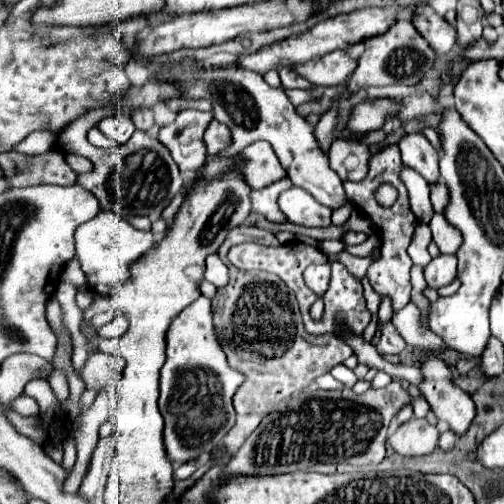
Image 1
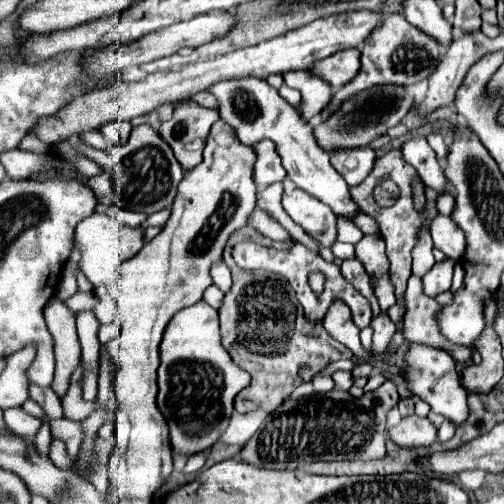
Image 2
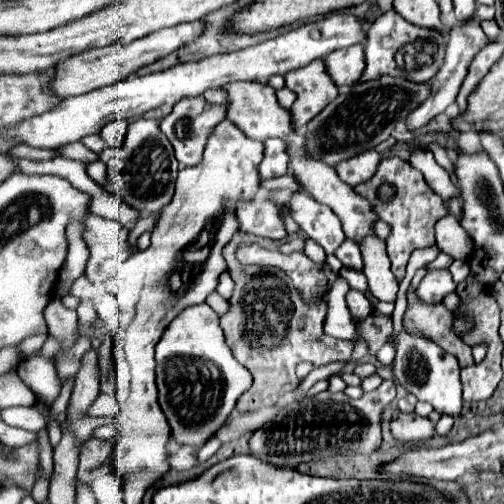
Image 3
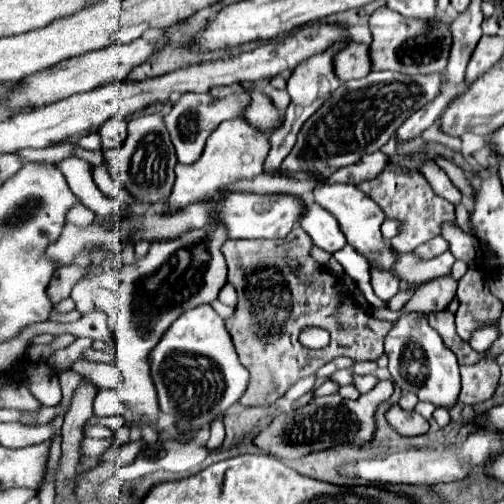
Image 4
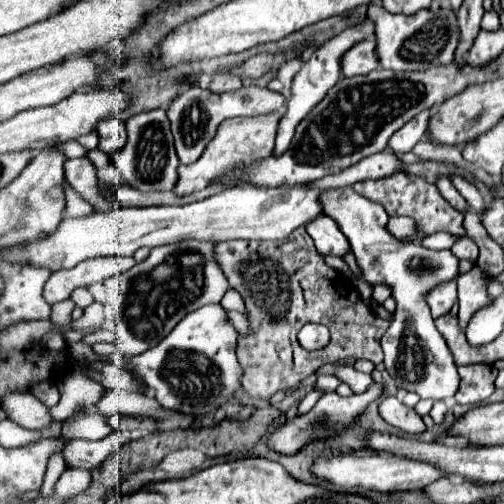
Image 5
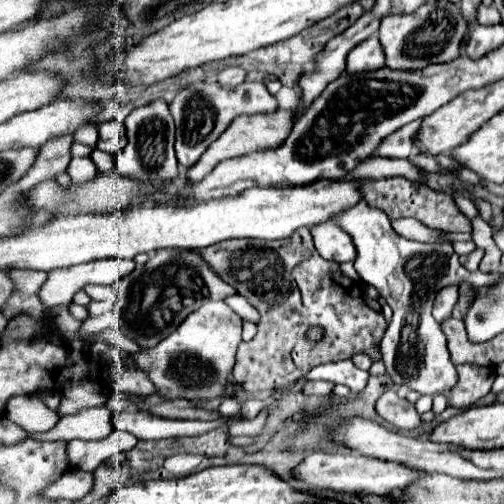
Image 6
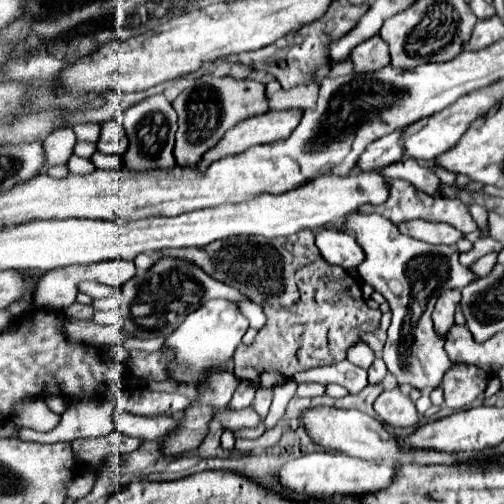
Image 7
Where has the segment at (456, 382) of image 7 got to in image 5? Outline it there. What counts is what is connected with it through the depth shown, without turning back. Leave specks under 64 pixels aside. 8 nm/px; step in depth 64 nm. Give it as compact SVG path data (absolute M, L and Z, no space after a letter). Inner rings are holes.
M472 364L458 366L460 375L460 390L456 392L458 404L480 404L484 402L494 390L494 380L498 370L488 364Z

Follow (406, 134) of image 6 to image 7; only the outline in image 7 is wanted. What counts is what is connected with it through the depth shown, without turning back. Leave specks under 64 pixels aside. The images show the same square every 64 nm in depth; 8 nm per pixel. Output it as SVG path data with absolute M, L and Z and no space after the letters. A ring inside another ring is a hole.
M396 130L384 138L376 140L374 144L370 144L368 150L360 156L358 168L364 172L370 172L370 170L378 170L378 168L384 168L388 164L402 160L404 158L402 136L404 136L404 130Z

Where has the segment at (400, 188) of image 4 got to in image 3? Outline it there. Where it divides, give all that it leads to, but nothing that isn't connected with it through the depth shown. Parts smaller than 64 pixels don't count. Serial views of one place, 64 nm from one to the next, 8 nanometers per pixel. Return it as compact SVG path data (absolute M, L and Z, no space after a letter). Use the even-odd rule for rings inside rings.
M398 156L382 158L380 164L378 164L376 174L370 180L358 184L356 192L360 192L360 196L370 200L372 208L376 208L378 220L384 220L386 224L390 224L392 232L388 234L388 240L386 240L388 256L392 260L392 272L394 272L396 280L402 282L404 276L406 276L406 264L408 264L410 254L416 248L424 248L424 246L432 246L434 244L434 224L436 224L436 220L440 220L442 216L448 214L446 206L444 206L444 200L440 196L436 196L432 192L432 188L428 188L428 184L424 182L424 176L420 176L420 172L416 168L412 168L408 162L404 162ZM382 184L394 184L396 186L394 200L382 202L378 198L376 192L378 192L378 188ZM428 214L430 214L430 218L428 218ZM428 220L430 220L430 228L426 228Z

